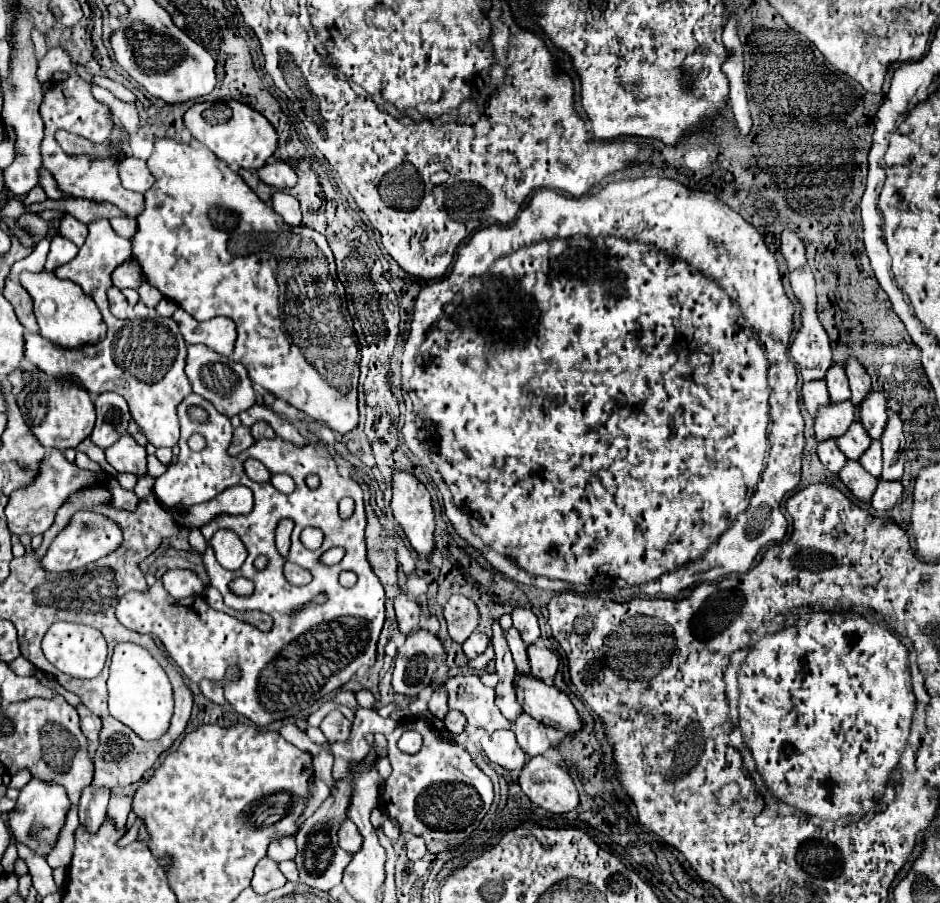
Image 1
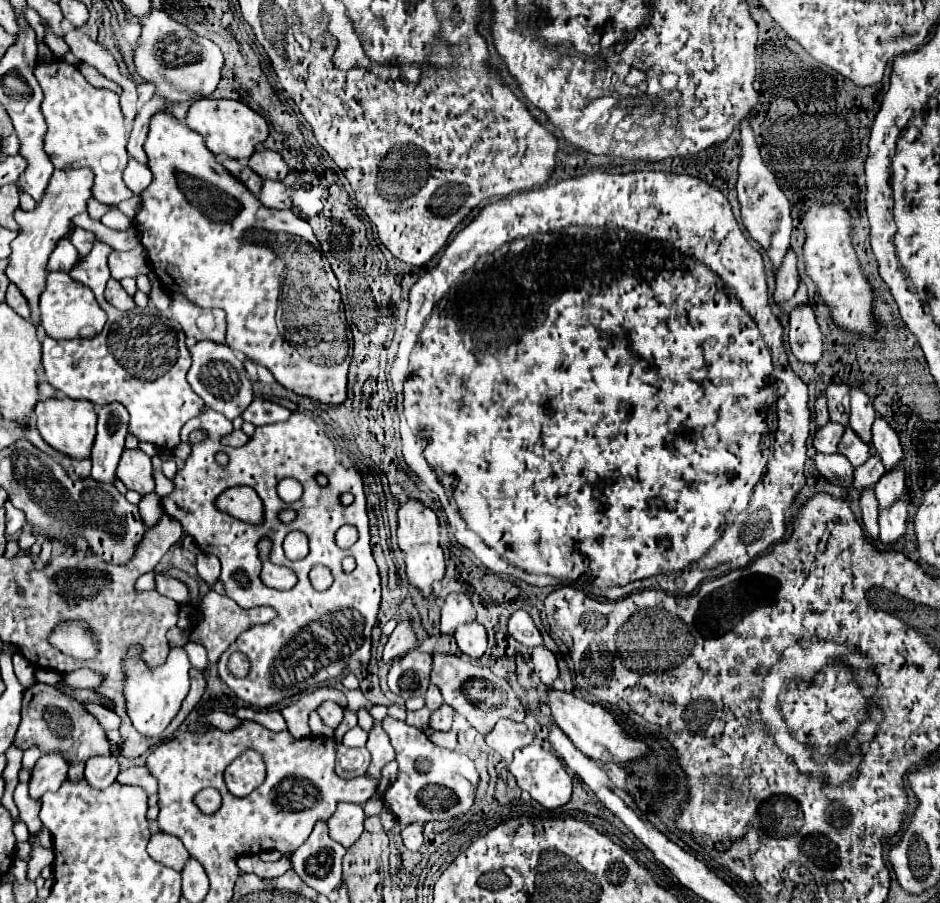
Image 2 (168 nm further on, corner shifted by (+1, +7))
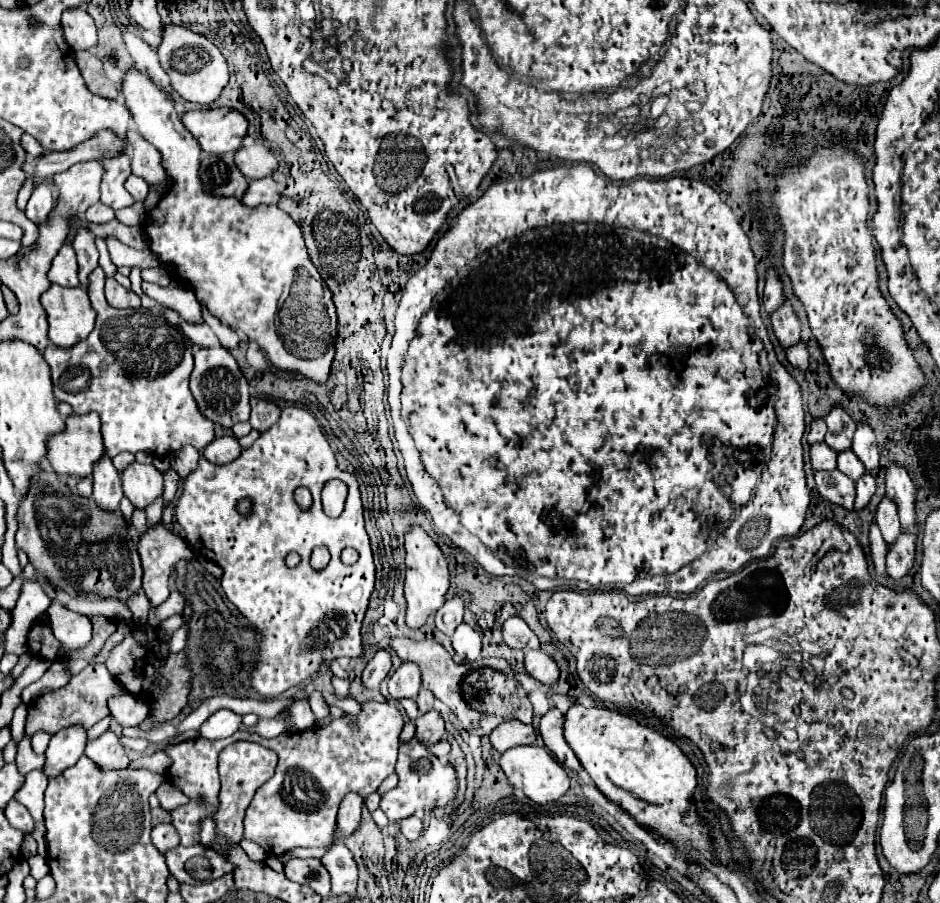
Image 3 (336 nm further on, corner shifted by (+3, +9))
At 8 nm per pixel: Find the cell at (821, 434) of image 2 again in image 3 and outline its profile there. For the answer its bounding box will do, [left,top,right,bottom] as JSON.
[810,443,838,471]

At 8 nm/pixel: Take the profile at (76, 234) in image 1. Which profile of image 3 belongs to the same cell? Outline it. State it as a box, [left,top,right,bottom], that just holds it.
[74,227,98,289]

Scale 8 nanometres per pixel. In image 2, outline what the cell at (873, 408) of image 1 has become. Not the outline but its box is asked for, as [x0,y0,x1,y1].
[872,417,902,469]

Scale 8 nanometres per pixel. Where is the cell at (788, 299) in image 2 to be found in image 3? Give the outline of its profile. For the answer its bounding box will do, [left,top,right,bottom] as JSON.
[770,301,800,351]

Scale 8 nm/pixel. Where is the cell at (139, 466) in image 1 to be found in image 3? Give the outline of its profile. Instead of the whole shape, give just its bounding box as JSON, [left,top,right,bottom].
[122,463,164,511]

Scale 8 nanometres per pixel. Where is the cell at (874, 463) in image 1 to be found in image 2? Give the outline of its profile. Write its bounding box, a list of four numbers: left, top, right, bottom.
[854,455,884,489]

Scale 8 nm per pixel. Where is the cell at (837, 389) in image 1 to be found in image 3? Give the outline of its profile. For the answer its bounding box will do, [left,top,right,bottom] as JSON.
[824,407,856,453]

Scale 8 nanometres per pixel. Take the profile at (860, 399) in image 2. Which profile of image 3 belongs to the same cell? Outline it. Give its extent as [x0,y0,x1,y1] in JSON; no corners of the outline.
[852,423,880,473]

